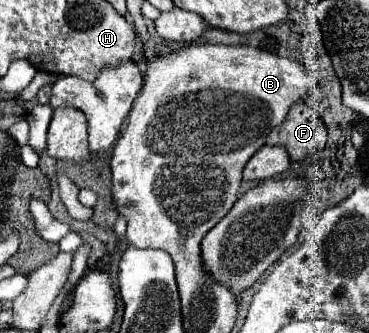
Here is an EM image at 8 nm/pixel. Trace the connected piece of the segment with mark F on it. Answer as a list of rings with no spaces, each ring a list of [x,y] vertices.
[[[300,100],[288,110],[284,122],[268,134],[266,144],[286,146],[292,160],[300,162],[302,158],[324,150],[326,126],[322,118]]]

